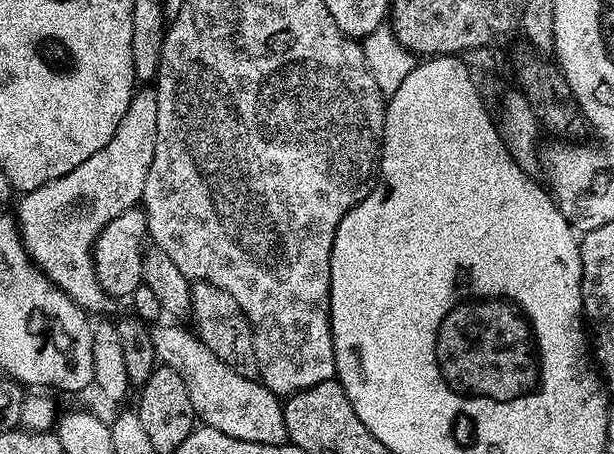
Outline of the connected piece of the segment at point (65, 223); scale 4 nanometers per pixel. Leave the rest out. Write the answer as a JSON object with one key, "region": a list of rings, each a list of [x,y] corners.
{"region":[[[139,89],[130,99],[120,128],[112,132],[112,140],[100,152],[88,156],[80,168],[19,197],[22,199],[16,209],[18,233],[22,235],[30,261],[48,276],[53,286],[61,288],[80,309],[91,315],[102,314],[112,305],[110,295],[100,288],[94,271],[94,241],[116,216],[141,203],[148,168],[152,168],[156,152],[157,115],[157,89]]]}

